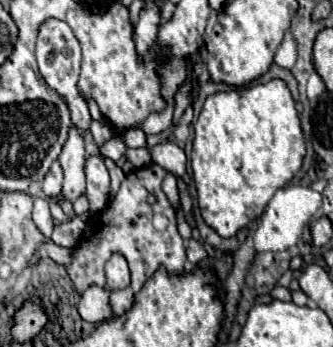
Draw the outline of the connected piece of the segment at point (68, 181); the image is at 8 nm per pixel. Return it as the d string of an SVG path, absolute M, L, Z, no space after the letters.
M73 126L59 156L59 164L65 174L61 198L75 202L79 196L85 194L85 148L83 138L77 134L77 130L73 130Z

